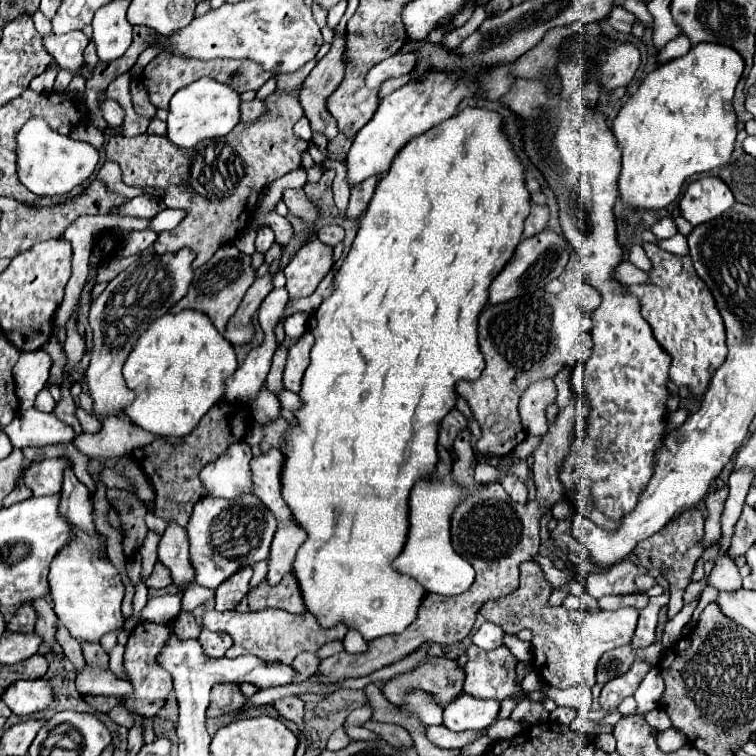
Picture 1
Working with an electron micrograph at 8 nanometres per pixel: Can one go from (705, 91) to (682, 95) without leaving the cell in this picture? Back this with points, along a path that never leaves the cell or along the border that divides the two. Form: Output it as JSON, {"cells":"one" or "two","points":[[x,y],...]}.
{"cells":"one","points":[[693,92]]}

